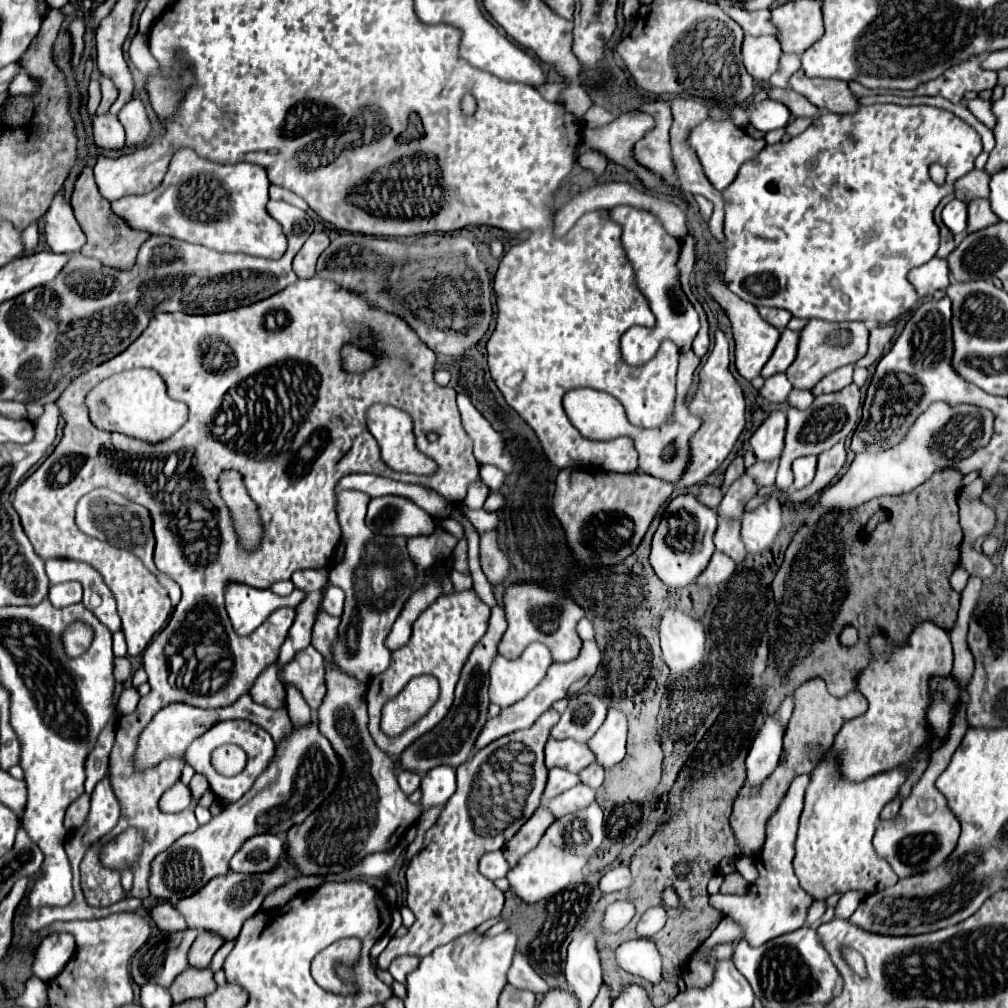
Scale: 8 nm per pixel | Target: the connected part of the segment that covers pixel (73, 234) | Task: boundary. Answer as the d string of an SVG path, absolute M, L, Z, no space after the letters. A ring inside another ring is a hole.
M57 195L45 213L45 233L53 253L75 253L85 245L85 233L63 195Z

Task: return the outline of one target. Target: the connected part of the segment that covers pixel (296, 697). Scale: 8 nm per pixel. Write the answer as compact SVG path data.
M287 687L287 711L291 717L291 723L295 727L305 727L313 723L313 715L309 711L309 705L303 701L301 693L295 687Z

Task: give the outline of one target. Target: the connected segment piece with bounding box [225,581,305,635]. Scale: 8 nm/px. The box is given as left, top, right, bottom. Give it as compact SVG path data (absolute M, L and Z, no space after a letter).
M241 583L225 585L225 609L237 635L255 631L277 607L297 607L303 601L303 591L293 591L289 597L273 595L269 589L255 589Z

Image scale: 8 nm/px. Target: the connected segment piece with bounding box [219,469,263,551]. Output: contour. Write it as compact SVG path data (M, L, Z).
M233 469L223 471L223 475L219 475L219 491L221 499L227 501L227 509L231 509L233 527L241 547L245 551L255 551L263 539L263 525L259 523L259 509L247 495L243 475Z

